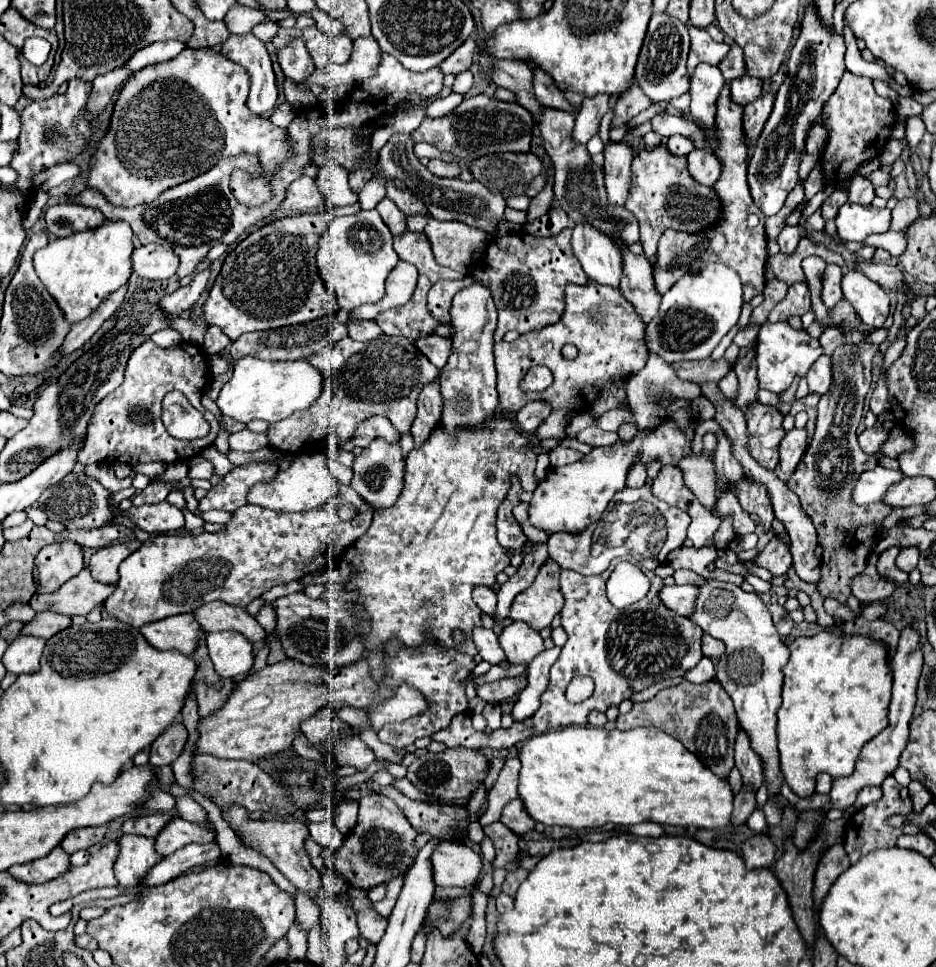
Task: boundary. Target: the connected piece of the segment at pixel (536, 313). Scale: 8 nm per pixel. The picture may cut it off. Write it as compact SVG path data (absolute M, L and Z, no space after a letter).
M570 229L562 233L540 239L530 233L510 233L504 237L494 237L488 245L482 261L460 281L434 283L428 293L428 311L432 317L450 327L450 303L462 287L470 287L472 283L484 283L492 291L492 299L498 309L498 327L494 331L494 341L502 341L504 333L514 329L518 333L538 331L550 323L556 323L564 311L564 287L566 283L584 285L588 277L584 275L580 261L574 257L570 247Z

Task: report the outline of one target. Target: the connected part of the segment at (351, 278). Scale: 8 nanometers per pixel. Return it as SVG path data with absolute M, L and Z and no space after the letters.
M376 209L332 219L330 227L320 237L316 263L324 285L333 286L340 309L354 311L364 303L378 303L384 297L384 281L398 263L392 239L390 229Z

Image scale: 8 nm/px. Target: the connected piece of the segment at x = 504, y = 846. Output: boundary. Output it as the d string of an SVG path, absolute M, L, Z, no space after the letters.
M500 821L486 825L484 833L494 841L494 847L496 847L496 859L494 859L492 867L494 869L502 867L506 871L516 871L516 867L518 867L516 857L520 853L518 837L506 825L502 825Z

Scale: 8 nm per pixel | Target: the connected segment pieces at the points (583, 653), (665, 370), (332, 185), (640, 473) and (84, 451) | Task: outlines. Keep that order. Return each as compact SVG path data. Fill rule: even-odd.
M616 559L600 575L580 575L576 571L562 571L560 587L564 595L562 607L562 627L568 633L568 641L562 647L560 659L552 665L548 689L542 695L540 709L524 723L514 723L510 729L498 729L492 733L478 733L472 729L472 715L460 713L452 717L452 723L432 735L432 741L444 743L448 749L466 747L472 751L482 749L510 749L512 745L526 741L530 737L542 735L548 729L562 729L568 725L586 725L590 711L606 711L612 703L618 705L630 699L634 693L648 689L652 683L666 677L680 677L694 669L698 659L702 659L702 629L686 617L676 615L666 609L658 599L658 589L662 589L662 579L654 571L644 569L650 579L648 595L636 605L626 609L616 609L606 599L606 581L616 567ZM680 649L686 649L680 659ZM574 677L592 677L596 683L594 695L582 703L566 701L566 687Z
M650 355L648 361L646 361L646 367L628 379L626 395L628 395L630 409L636 413L634 417L638 421L638 429L644 431L644 429L656 427L664 419L664 411L658 407L660 399L666 399L666 397L678 397L680 399L682 397L686 401L692 401L692 399L700 397L702 391L700 391L698 383L678 379L676 373L674 373L674 369L668 363L664 363L664 359L660 359L658 355Z
M326 163L319 168L318 187L324 195L325 206L344 207L358 203L356 193L348 185L348 171L335 163Z
M634 467L634 471L630 471L630 475L628 475L628 487L642 487L642 485L646 485L646 467Z
M152 341L142 343L132 351L128 359L124 371L124 383L116 391L112 391L112 395L108 395L104 401L96 405L94 415L88 423L88 439L78 453L78 461L86 465L110 463L110 461L138 465L148 461L174 463L198 455L200 449L214 443L220 429L218 419L200 403L202 389L206 387L206 383L208 383L206 355L198 345L180 343L170 349L160 349ZM170 391L182 391L186 399L196 409L200 409L200 413L210 425L210 433L206 437L184 441L168 435L166 427L160 421L160 411L162 411L162 399Z

